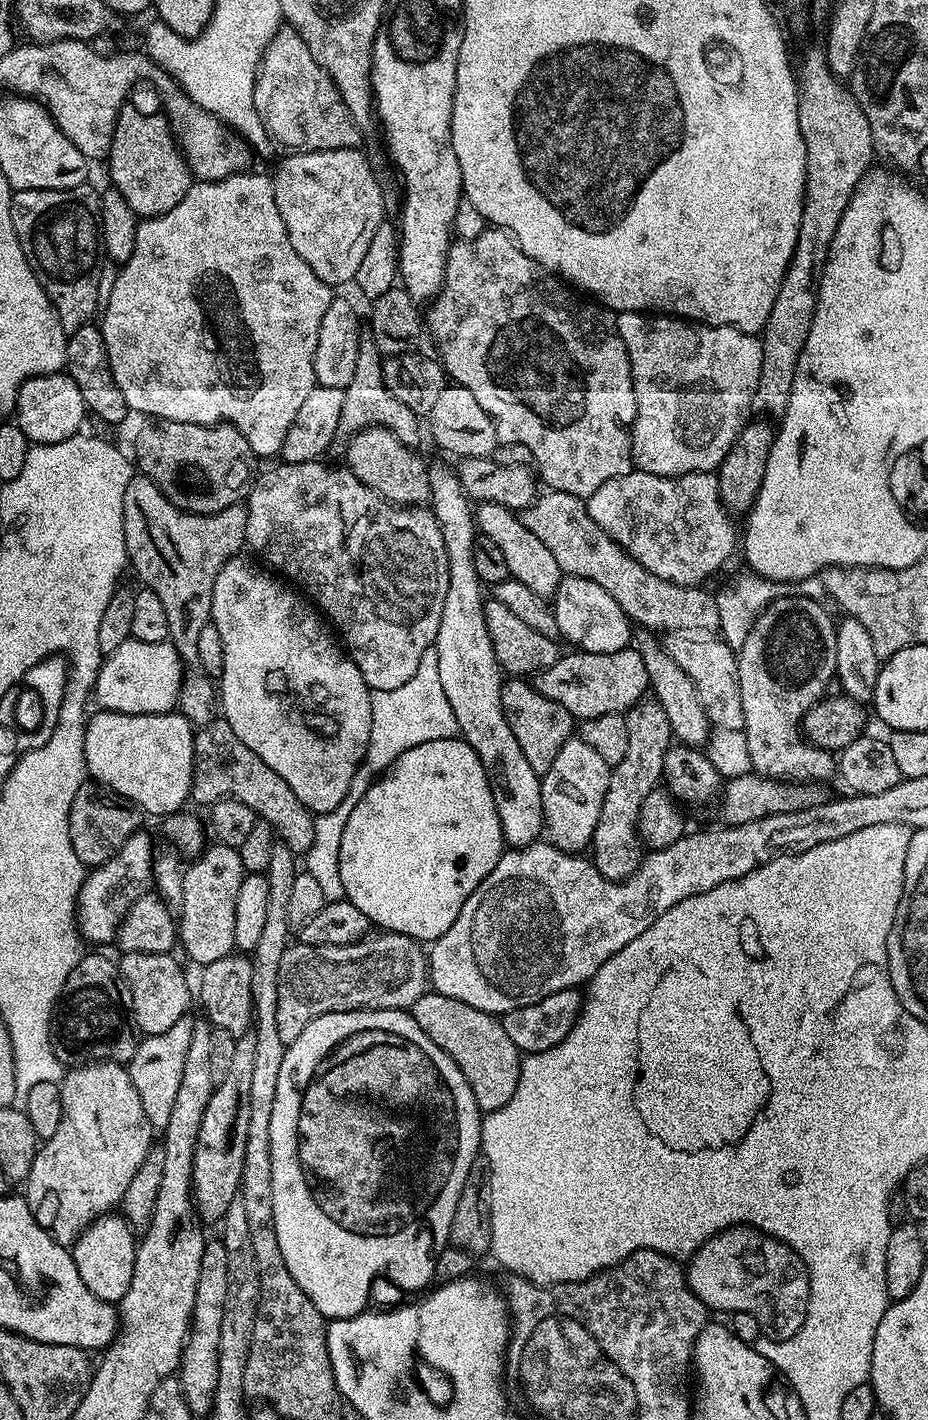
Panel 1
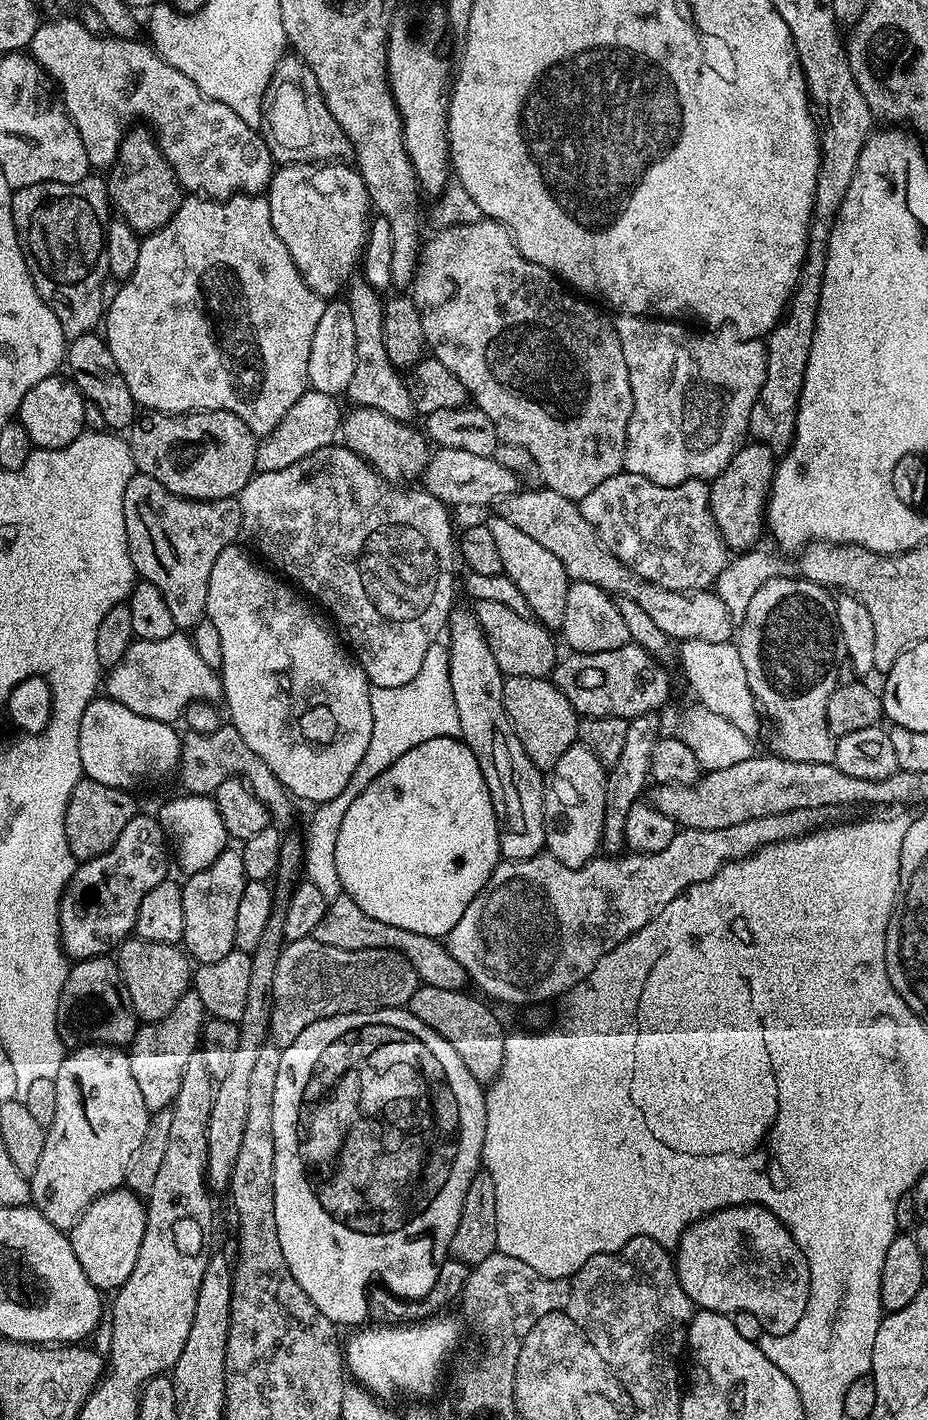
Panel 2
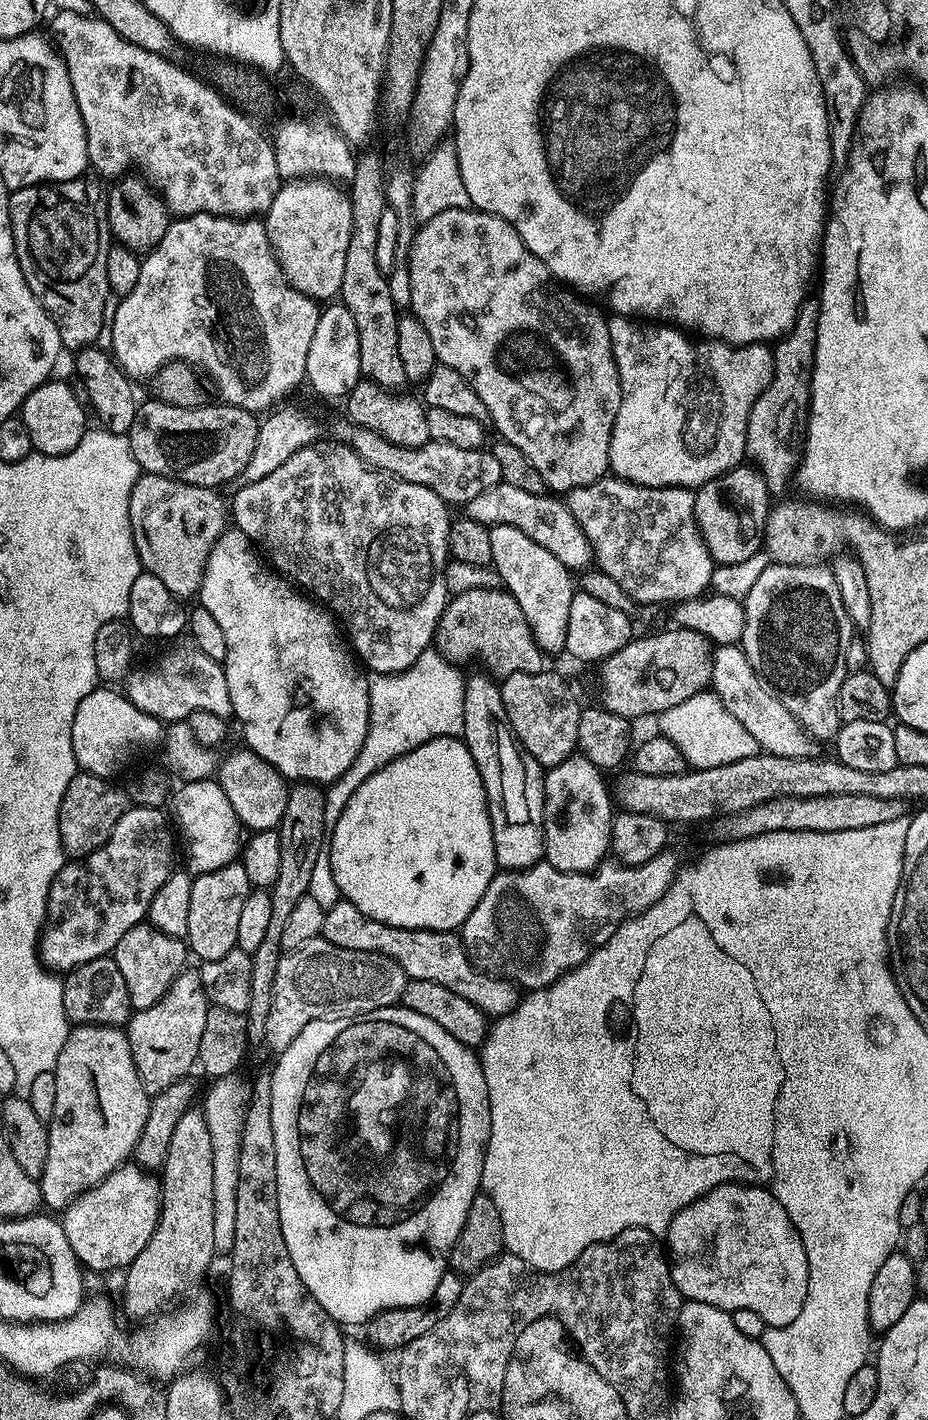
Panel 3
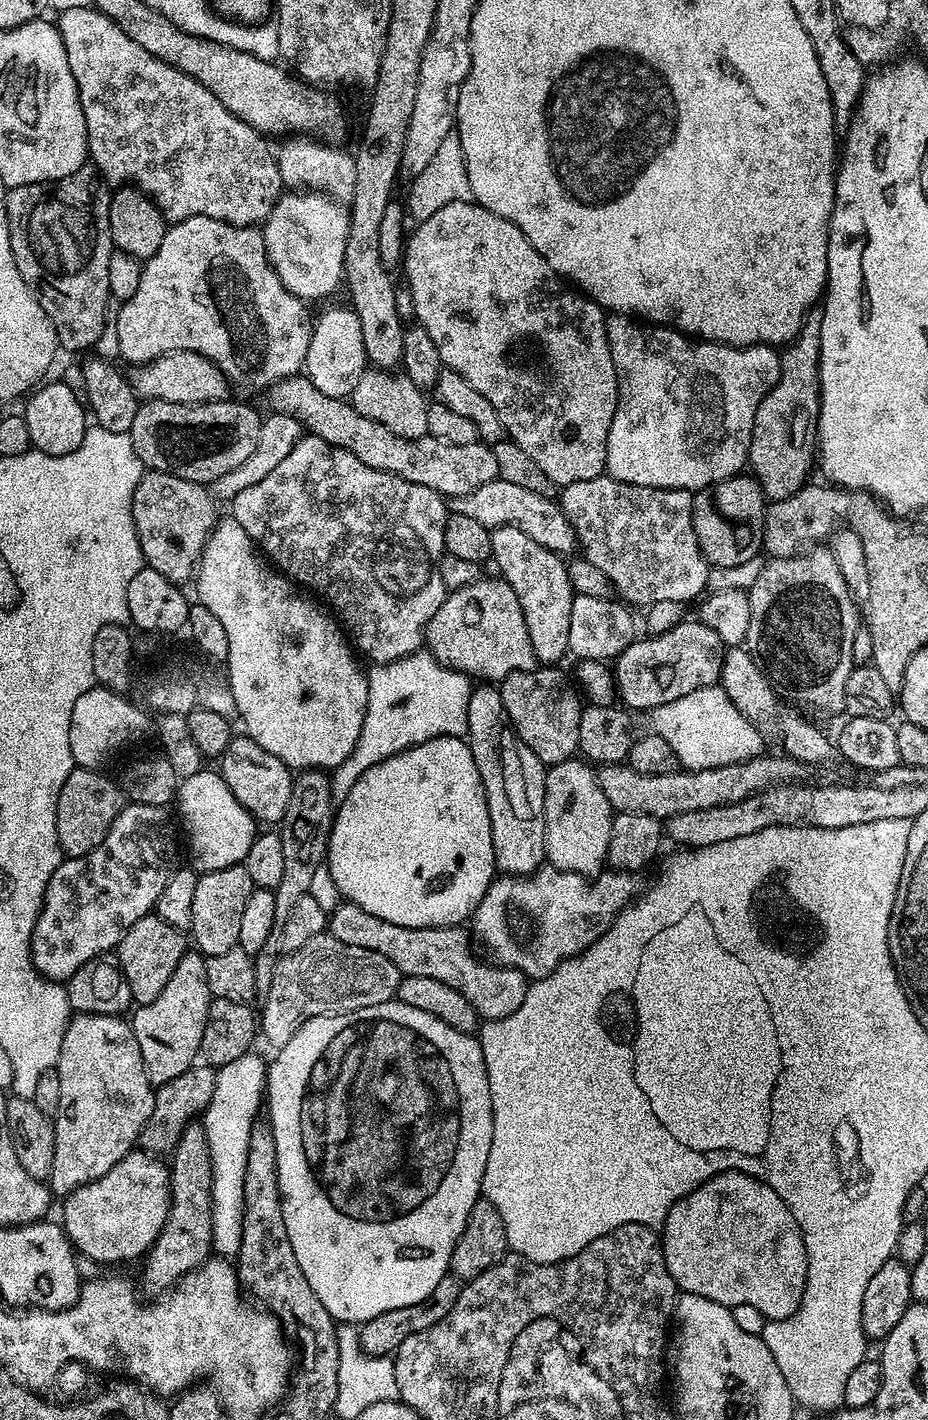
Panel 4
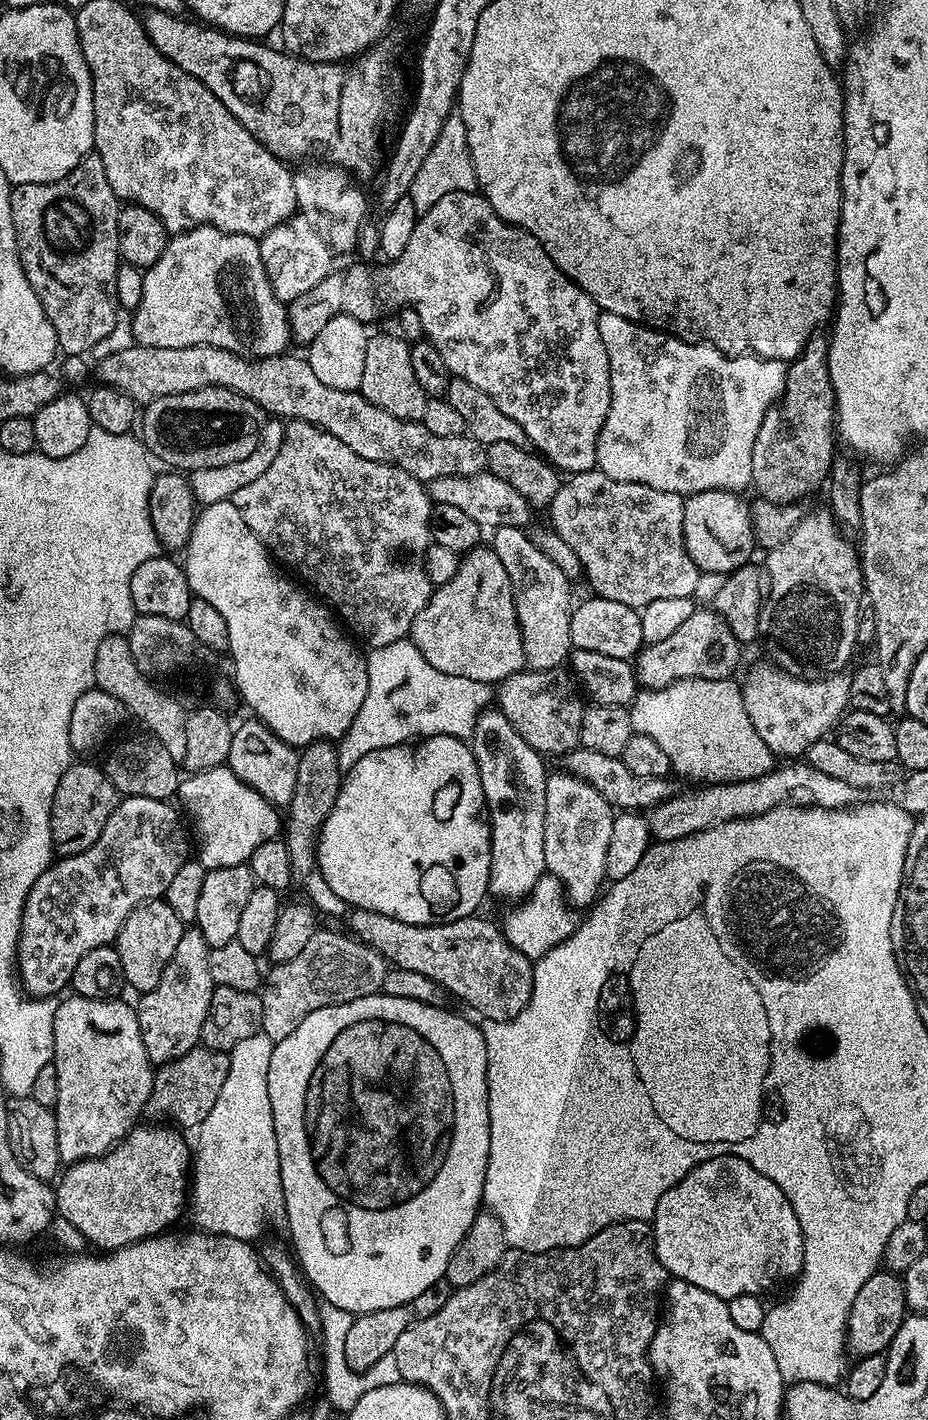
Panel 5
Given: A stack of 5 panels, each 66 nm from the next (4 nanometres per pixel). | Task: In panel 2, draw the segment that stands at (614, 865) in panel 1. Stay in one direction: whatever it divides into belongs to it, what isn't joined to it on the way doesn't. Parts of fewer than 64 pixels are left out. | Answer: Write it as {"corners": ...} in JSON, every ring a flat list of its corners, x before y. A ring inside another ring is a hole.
{"corners":[[649,714,647,716,634,716,628,721,626,730,626,743,618,762,614,762,612,768,607,769,605,778,605,822,602,826,600,848,608,854,620,854,625,851,624,847,624,826,626,814,630,806,634,806,641,799,644,792,644,783,649,783,650,777,650,754,654,750,656,741,662,735,660,729,659,715]]}

